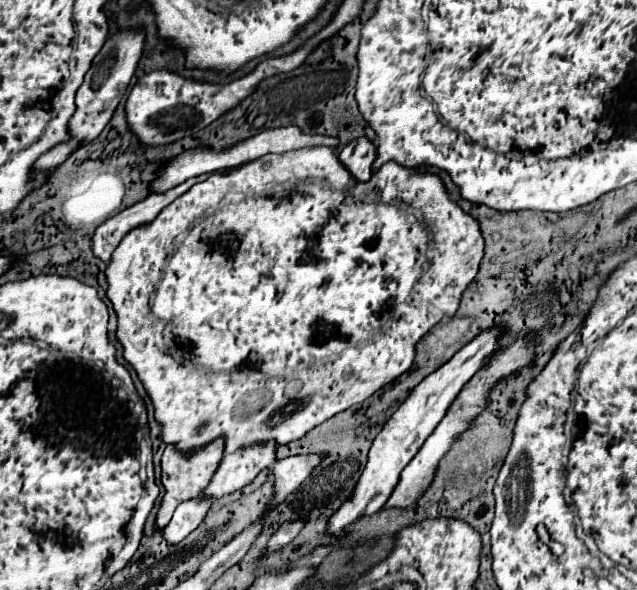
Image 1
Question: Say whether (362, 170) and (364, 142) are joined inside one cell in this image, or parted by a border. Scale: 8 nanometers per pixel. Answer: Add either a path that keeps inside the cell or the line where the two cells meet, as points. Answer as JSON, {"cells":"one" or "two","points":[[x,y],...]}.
{"cells":"one","points":[[355,158]]}

